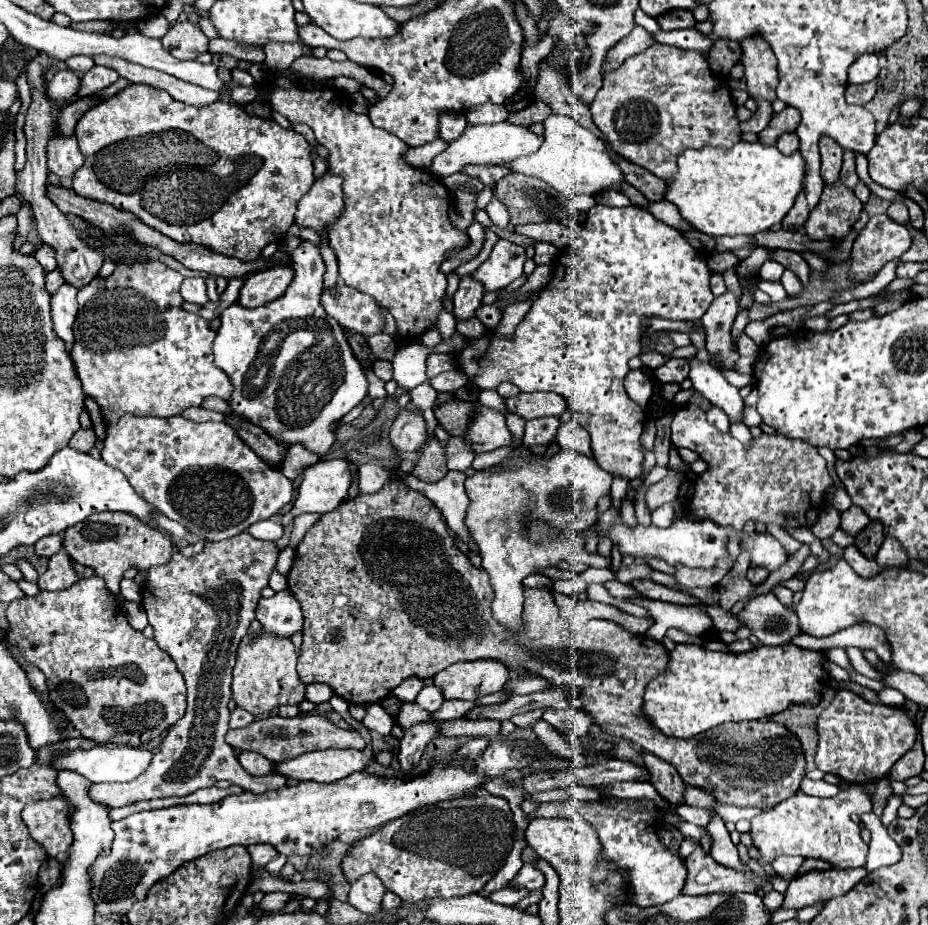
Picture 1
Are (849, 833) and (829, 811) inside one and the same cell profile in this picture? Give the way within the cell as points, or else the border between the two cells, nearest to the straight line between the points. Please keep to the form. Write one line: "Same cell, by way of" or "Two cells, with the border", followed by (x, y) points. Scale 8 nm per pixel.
Same cell, by way of (837, 817)

